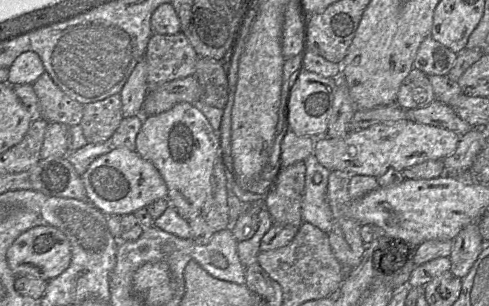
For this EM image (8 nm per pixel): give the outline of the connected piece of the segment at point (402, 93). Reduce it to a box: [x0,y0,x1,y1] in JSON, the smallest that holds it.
[396,68,435,109]

